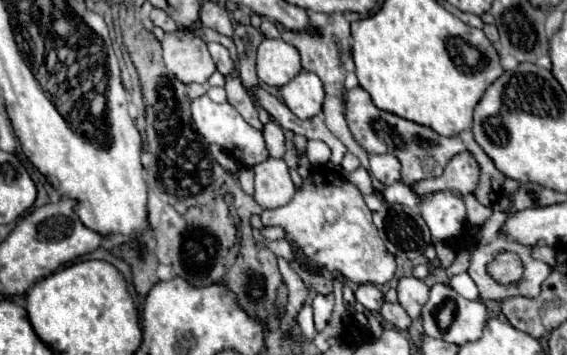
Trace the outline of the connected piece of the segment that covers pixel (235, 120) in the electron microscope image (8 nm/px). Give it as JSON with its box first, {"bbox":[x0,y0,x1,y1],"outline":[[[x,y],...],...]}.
{"bbox":[191,95,269,167],"outline":[[[207,95],[193,99],[191,101],[191,113],[193,113],[193,123],[197,127],[197,131],[207,139],[207,143],[215,143],[219,147],[223,147],[241,167],[255,167],[259,163],[263,163],[265,159],[269,159],[269,151],[263,139],[263,131],[251,127],[241,115],[239,111],[229,105],[229,103],[213,103]]]}

